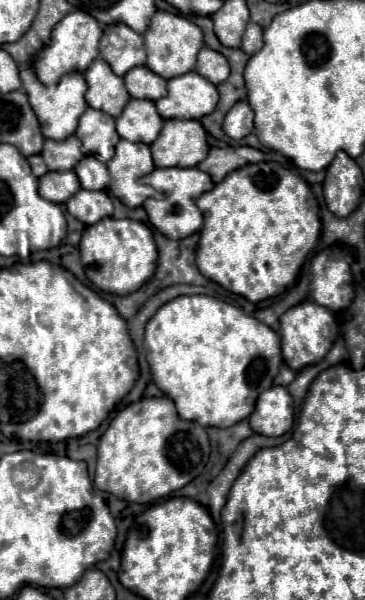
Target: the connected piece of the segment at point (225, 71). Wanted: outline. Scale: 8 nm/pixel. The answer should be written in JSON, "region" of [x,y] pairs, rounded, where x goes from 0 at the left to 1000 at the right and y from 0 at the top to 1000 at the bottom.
{"region":[[[553,78],[553,88],[542,88],[537,118],[553,122],[553,128],[564,128],[570,135],[586,135],[586,142],[614,138],[630,125],[630,112],[625,112],[619,95],[575,78]]]}

